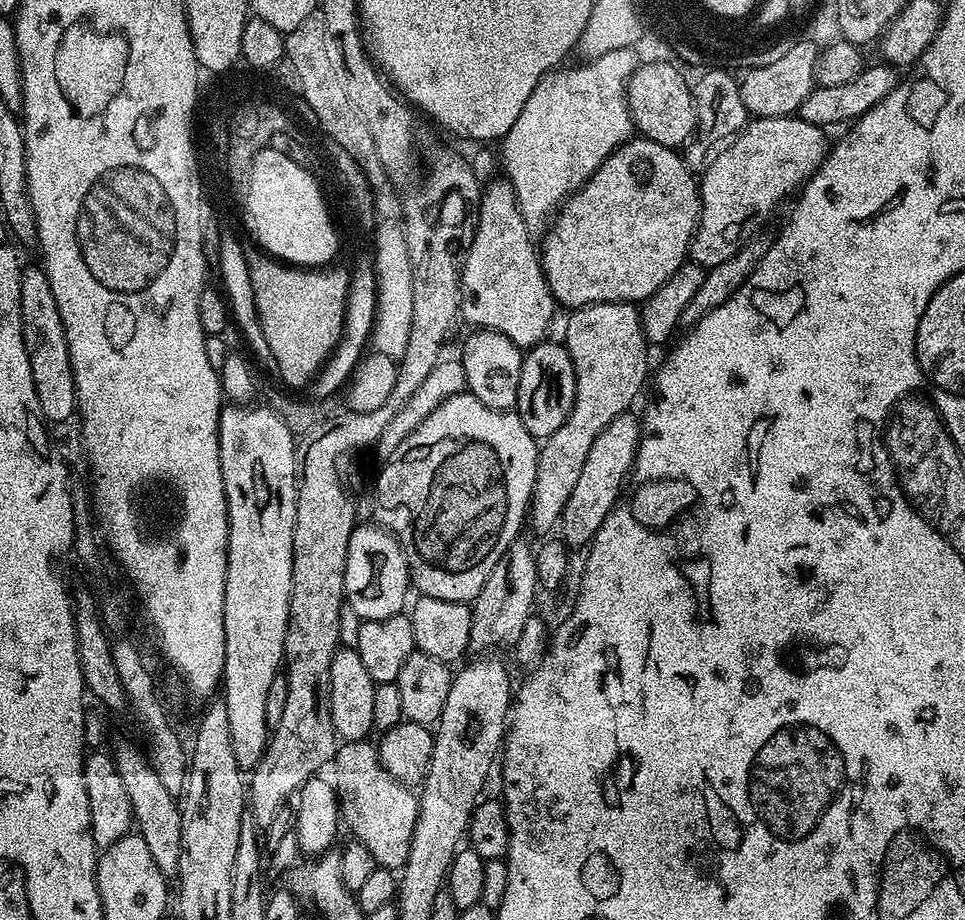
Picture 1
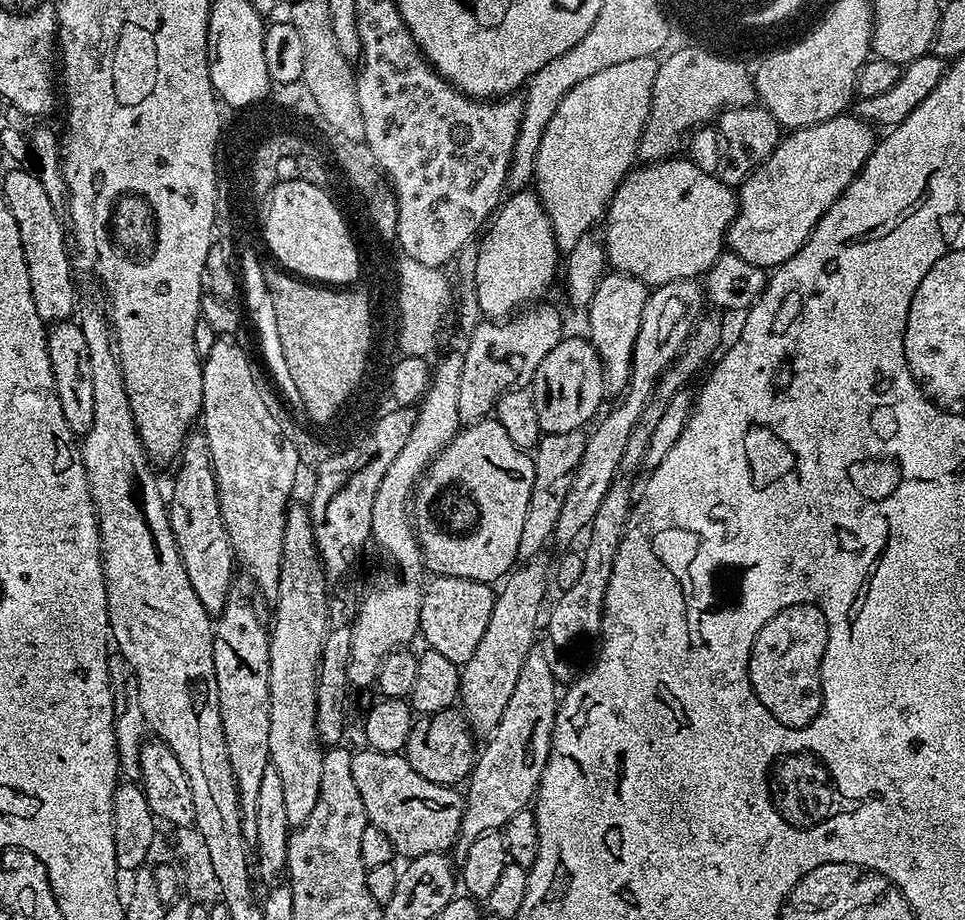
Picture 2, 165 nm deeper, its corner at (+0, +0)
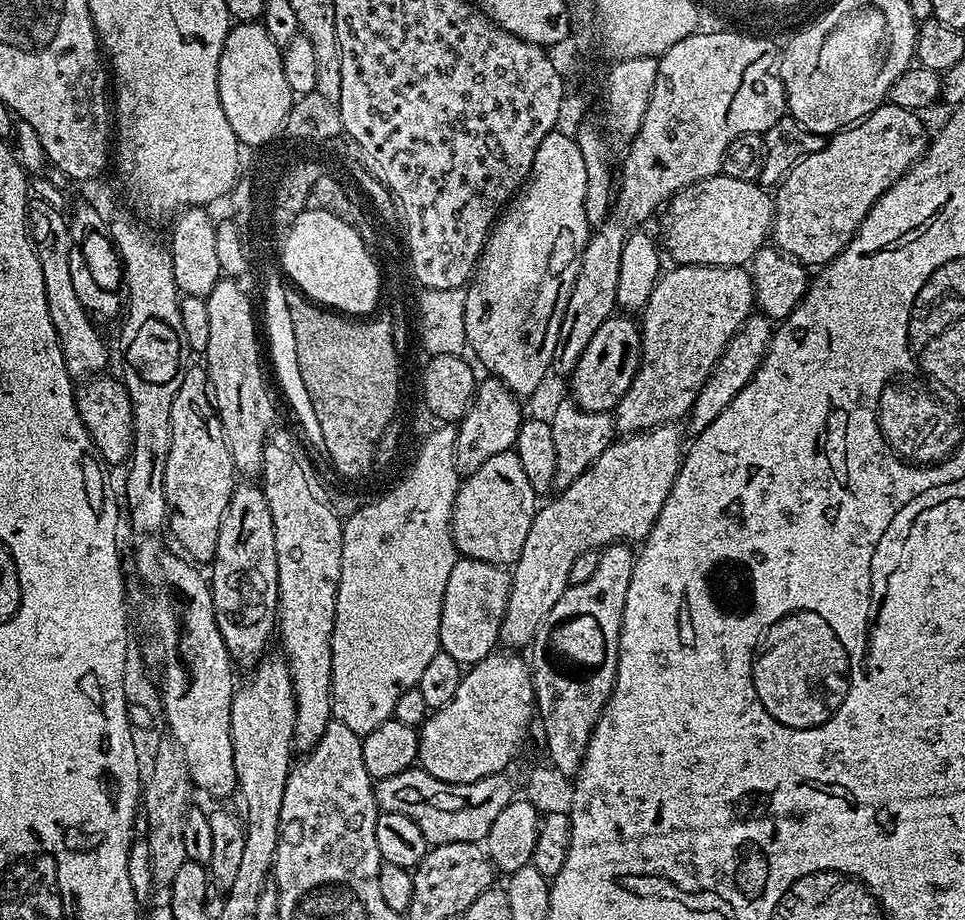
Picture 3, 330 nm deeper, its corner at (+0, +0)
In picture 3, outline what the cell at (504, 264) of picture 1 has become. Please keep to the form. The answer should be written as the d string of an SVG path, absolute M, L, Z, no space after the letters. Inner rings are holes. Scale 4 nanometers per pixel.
M481 379L477 383L476 393L472 395L470 406L464 417L458 421L454 458L461 477L469 476L471 472L478 470L478 466L482 466L486 458L494 458L494 454L509 451L518 438L522 419L521 401L501 380L487 379Z

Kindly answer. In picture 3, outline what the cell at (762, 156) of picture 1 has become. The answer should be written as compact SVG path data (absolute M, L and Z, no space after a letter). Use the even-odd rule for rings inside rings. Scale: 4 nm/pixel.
M885 102L865 120L833 132L821 148L814 150L814 154L803 156L789 172L784 173L783 180L775 185L771 243L784 255L799 260L805 266L823 266L832 261L852 240L874 202L924 155L930 140L927 135L924 137L924 124L916 116L919 115L911 108Z

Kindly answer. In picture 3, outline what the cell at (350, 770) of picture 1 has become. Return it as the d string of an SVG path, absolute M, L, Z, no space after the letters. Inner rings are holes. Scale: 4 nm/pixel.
M413 766L388 778L375 781L376 802L380 812L406 814L422 830L429 845L449 844L450 842L483 841L490 830L494 818L514 799L512 784L507 775L488 776L478 782L455 784L442 782L431 776L425 768Z

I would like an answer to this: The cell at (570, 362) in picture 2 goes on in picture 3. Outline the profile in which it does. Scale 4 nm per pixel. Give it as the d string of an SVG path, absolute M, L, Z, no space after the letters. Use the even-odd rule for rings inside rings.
M614 314L602 326L598 326L598 334L590 338L590 346L582 350L578 364L574 366L570 383L572 383L571 399L582 410L611 413L617 402L634 382L634 374L640 365L640 326L631 315Z

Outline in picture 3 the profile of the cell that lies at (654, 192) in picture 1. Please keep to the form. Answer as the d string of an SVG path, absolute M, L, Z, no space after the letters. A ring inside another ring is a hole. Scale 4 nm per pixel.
M717 174L715 176L711 176L710 178L706 178L705 180L699 180L698 182L694 182L690 186L686 186L684 189L682 189L682 191L674 193L674 195L672 195L672 197L667 201L666 207L663 209L663 212L665 211L664 212L664 244L665 245L663 244L663 247L666 249L666 252L667 252L666 247L668 247L668 252L670 255L673 256L674 259L676 259L673 261L675 261L677 265L701 264L702 266L722 266L723 268L734 268L737 266L747 265L754 258L754 254L756 253L756 251L758 251L759 248L765 247L766 241L769 239L769 236L772 230L772 206L773 206L774 200L773 200L773 197L769 195L769 193L767 196L767 194L764 193L763 190L765 191L765 189L761 187L761 185L757 183L756 180L743 180L742 178L734 178L733 176L725 176L723 174Z

